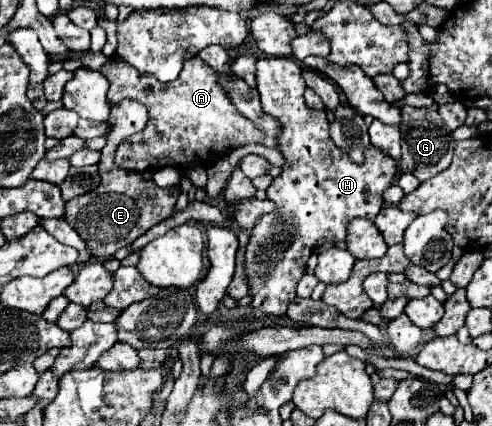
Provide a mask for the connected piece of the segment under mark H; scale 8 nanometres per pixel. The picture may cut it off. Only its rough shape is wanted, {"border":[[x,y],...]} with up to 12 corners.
{"border":[[291,58],[257,60],[283,124],[277,210],[245,252],[251,306],[283,316],[311,252],[375,220],[395,160],[355,164]]}

